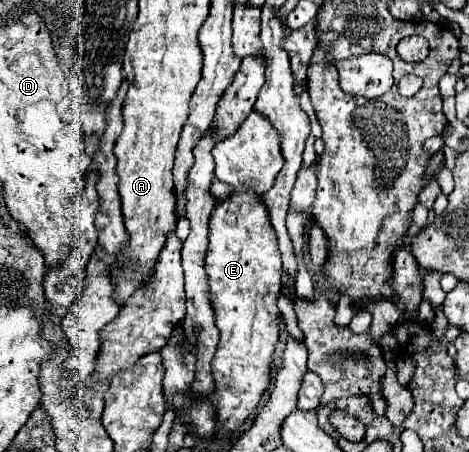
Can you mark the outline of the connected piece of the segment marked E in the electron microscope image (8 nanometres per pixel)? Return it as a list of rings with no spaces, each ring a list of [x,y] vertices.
[[[232,192],[228,198],[220,198],[218,208],[212,210],[208,228],[210,244],[206,254],[206,274],[210,280],[210,302],[216,312],[216,326],[220,330],[220,342],[212,362],[216,408],[224,428],[234,432],[258,406],[270,384],[270,362],[278,342],[280,312],[276,308],[276,300],[280,294],[282,260],[278,256],[278,240],[274,236],[274,228],[270,228],[270,218],[266,216],[266,204],[262,204],[262,196],[254,196],[254,192]]]

